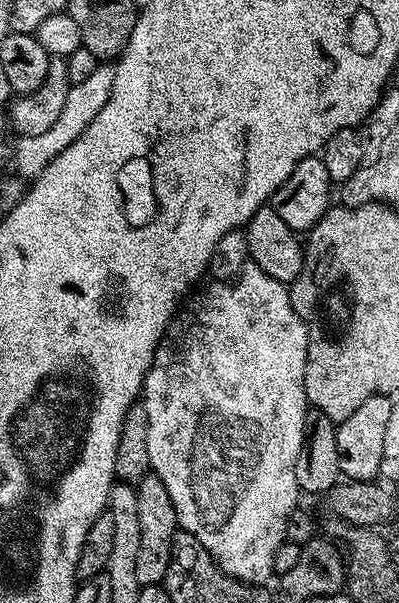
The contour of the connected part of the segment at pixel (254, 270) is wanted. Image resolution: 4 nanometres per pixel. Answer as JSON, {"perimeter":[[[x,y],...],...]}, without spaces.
{"perimeter":[[[246,264],[228,288],[231,288],[228,292],[219,292],[216,296],[211,288],[205,289],[204,292],[196,291],[176,312],[174,320],[163,334],[163,339],[155,348],[151,368],[143,380],[141,403],[149,414],[151,472],[161,478],[161,482],[165,482],[169,498],[173,498],[173,510],[177,510],[179,528],[193,534],[193,538],[197,538],[197,542],[201,542],[201,546],[209,550],[209,554],[225,574],[243,580],[246,584],[263,586],[268,583],[267,579],[272,579],[273,554],[277,554],[277,546],[281,546],[285,539],[285,522],[300,503],[301,489],[295,471],[299,465],[299,456],[303,452],[303,442],[307,439],[305,422],[309,405],[303,381],[307,357],[307,325],[301,322],[301,318],[293,310],[288,285],[277,282],[277,278],[269,278],[269,274],[265,274],[265,270],[261,270],[256,264]]]}

